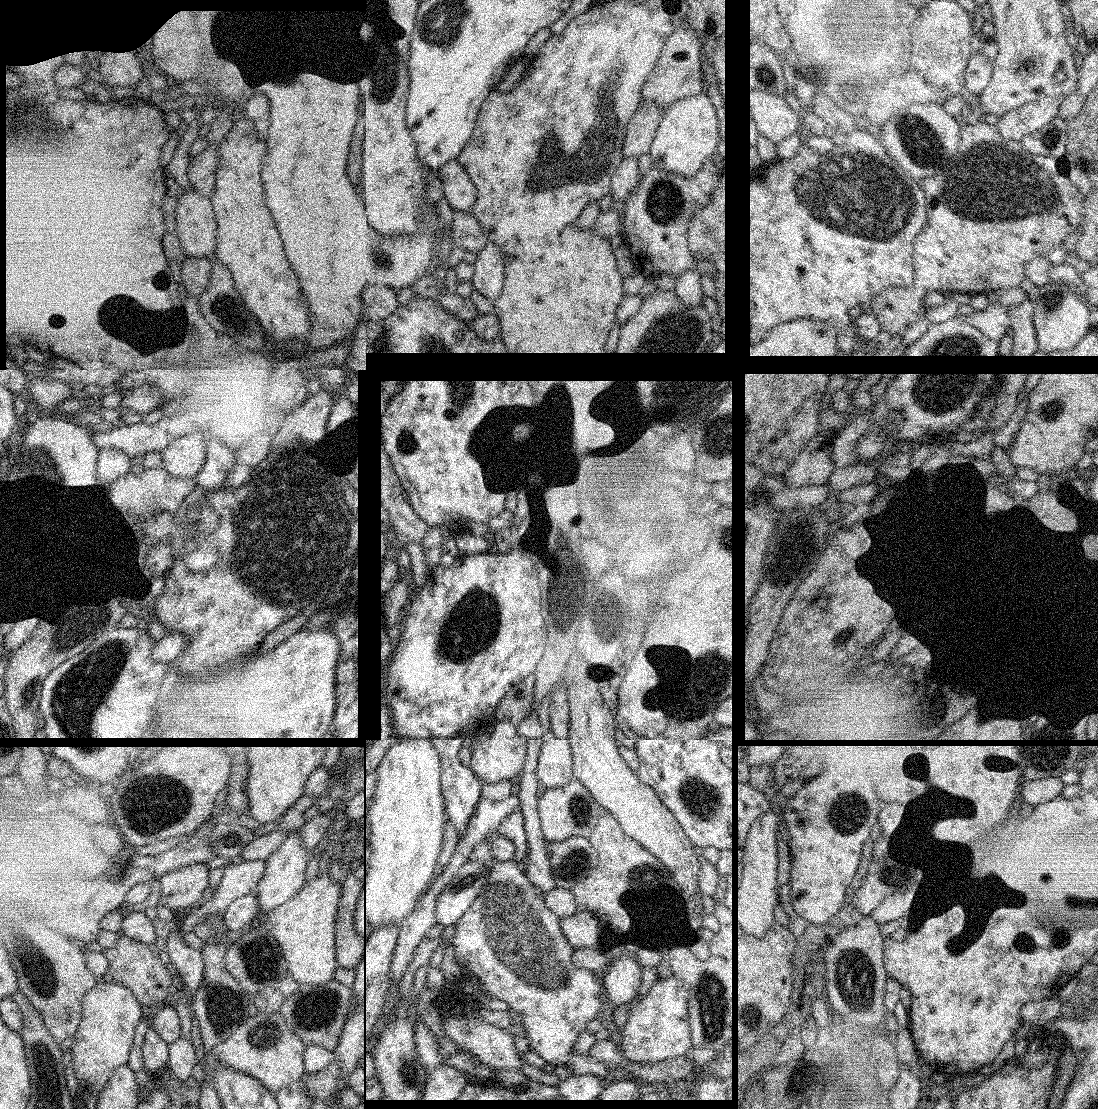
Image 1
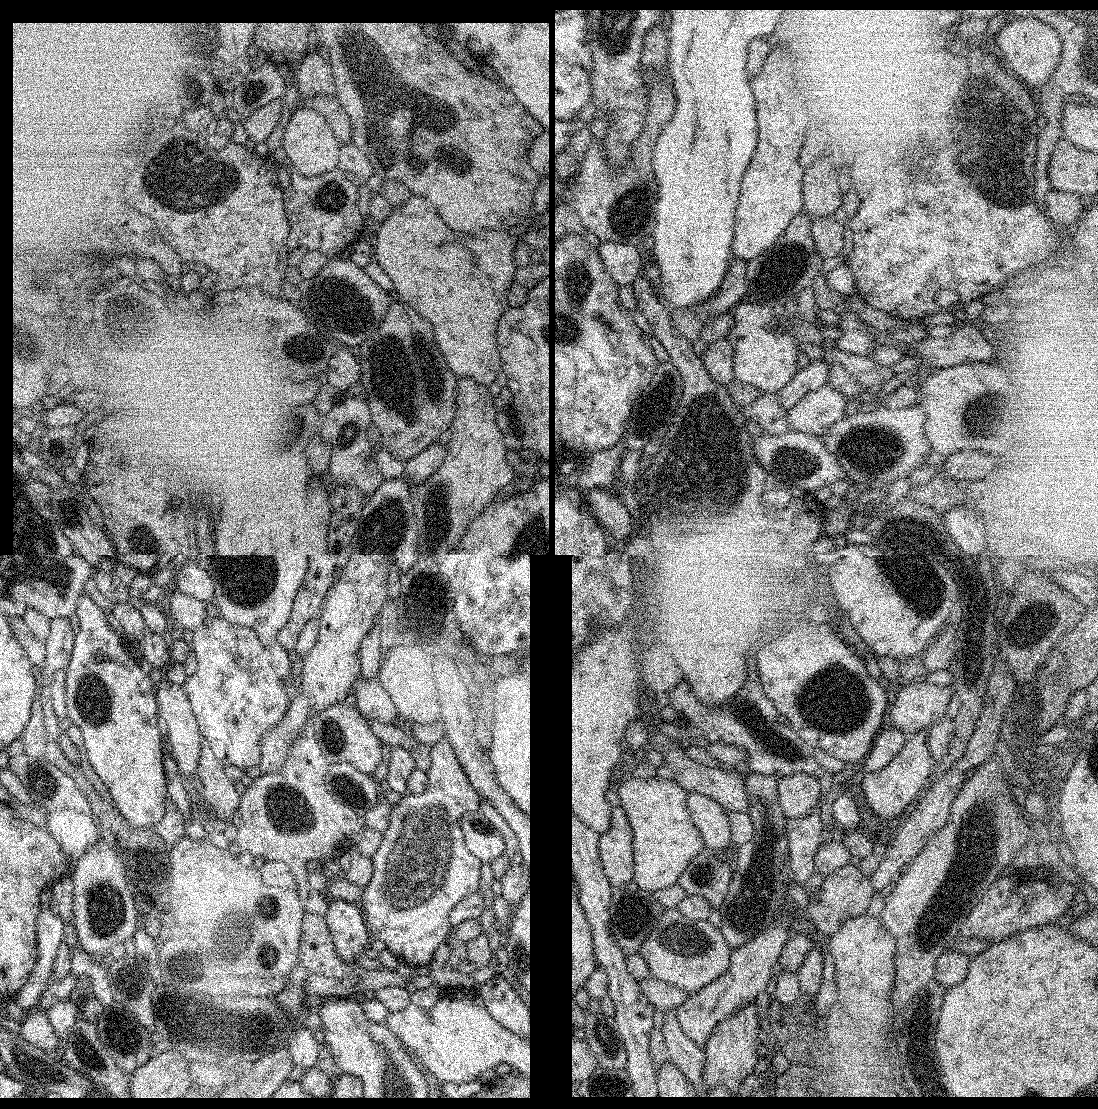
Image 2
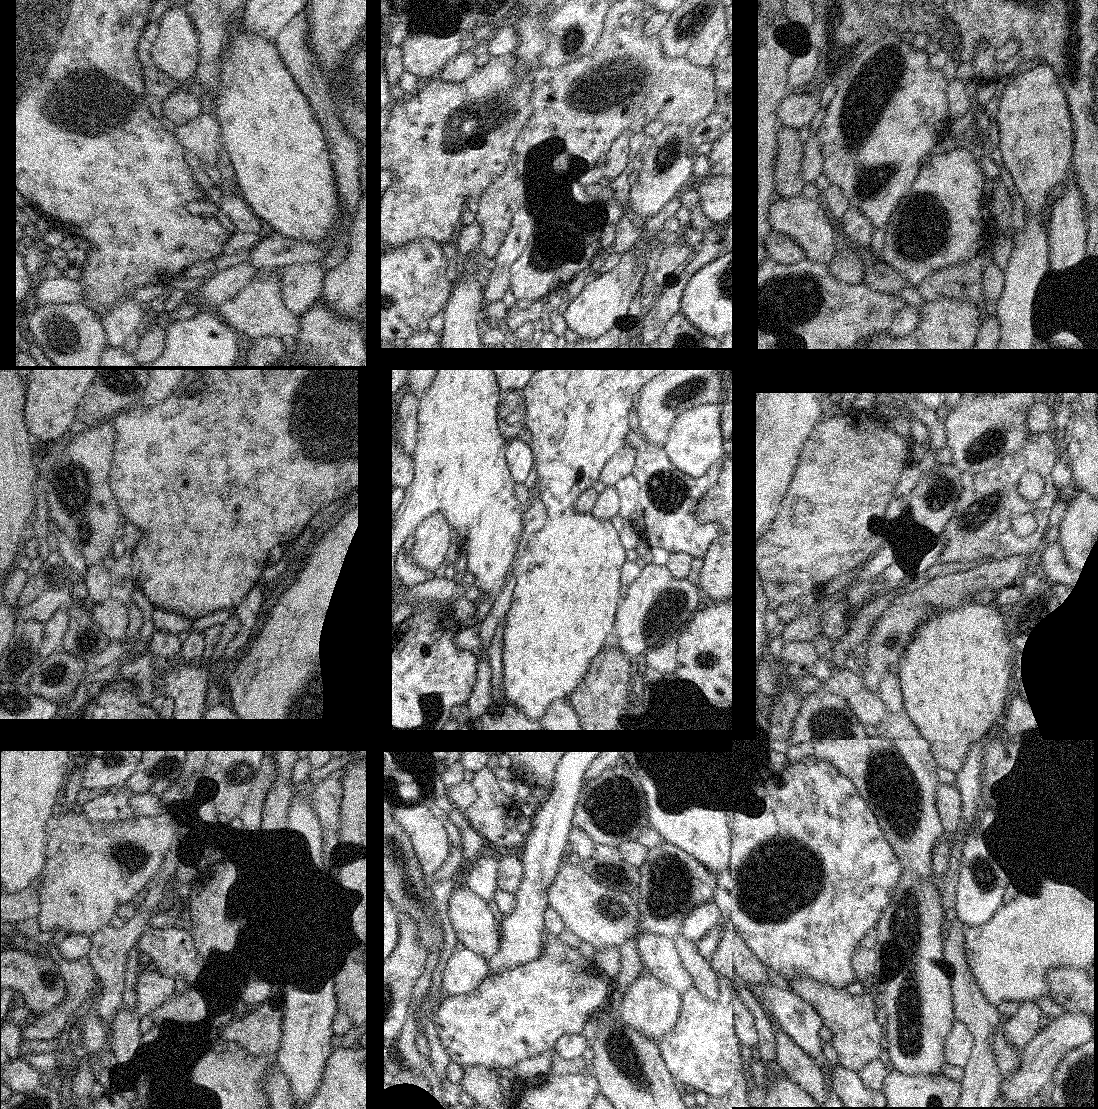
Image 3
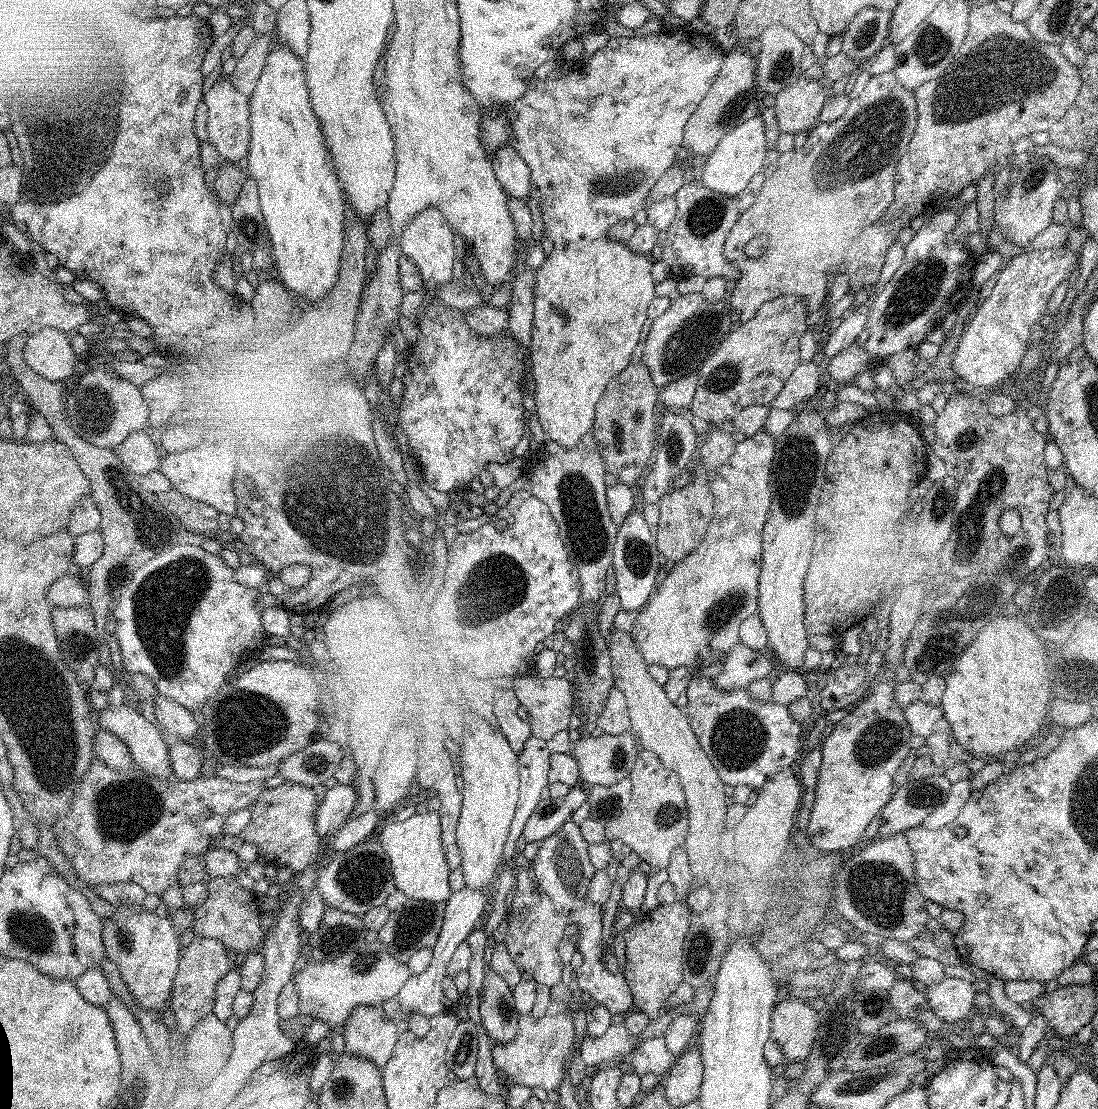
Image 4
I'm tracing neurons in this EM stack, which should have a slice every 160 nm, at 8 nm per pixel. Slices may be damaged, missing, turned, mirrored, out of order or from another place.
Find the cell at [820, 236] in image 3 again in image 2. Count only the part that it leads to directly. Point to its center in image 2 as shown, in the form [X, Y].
[892, 792]

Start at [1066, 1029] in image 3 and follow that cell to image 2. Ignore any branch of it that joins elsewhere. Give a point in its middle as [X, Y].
[190, 612]

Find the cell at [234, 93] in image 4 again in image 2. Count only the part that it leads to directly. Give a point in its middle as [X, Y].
[823, 196]

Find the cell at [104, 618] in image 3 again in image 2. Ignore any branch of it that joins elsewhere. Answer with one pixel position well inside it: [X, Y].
[36, 1029]

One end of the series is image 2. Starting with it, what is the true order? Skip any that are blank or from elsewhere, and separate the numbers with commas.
2, 1, 4, 3

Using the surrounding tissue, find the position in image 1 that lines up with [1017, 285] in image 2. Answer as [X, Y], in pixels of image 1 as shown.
[15, 341]

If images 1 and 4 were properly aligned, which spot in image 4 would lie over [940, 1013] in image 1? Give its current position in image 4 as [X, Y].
[995, 925]

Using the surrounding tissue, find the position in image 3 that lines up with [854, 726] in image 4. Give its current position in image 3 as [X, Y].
[810, 701]

